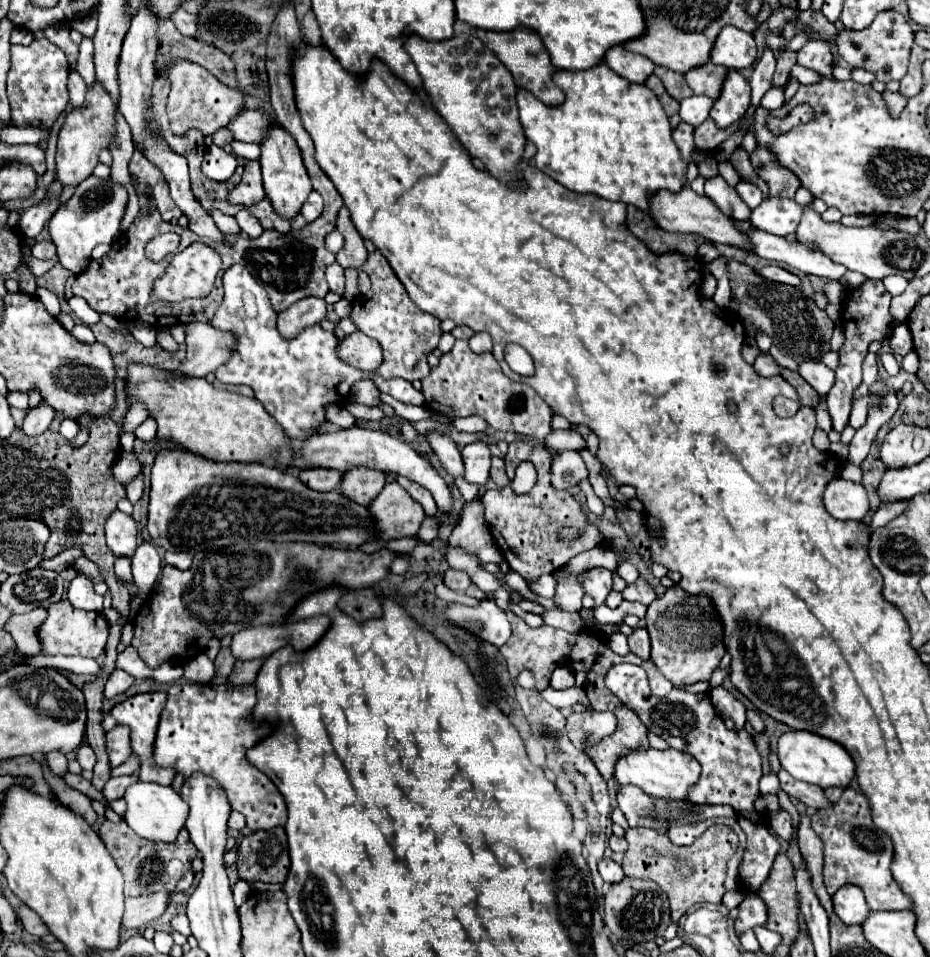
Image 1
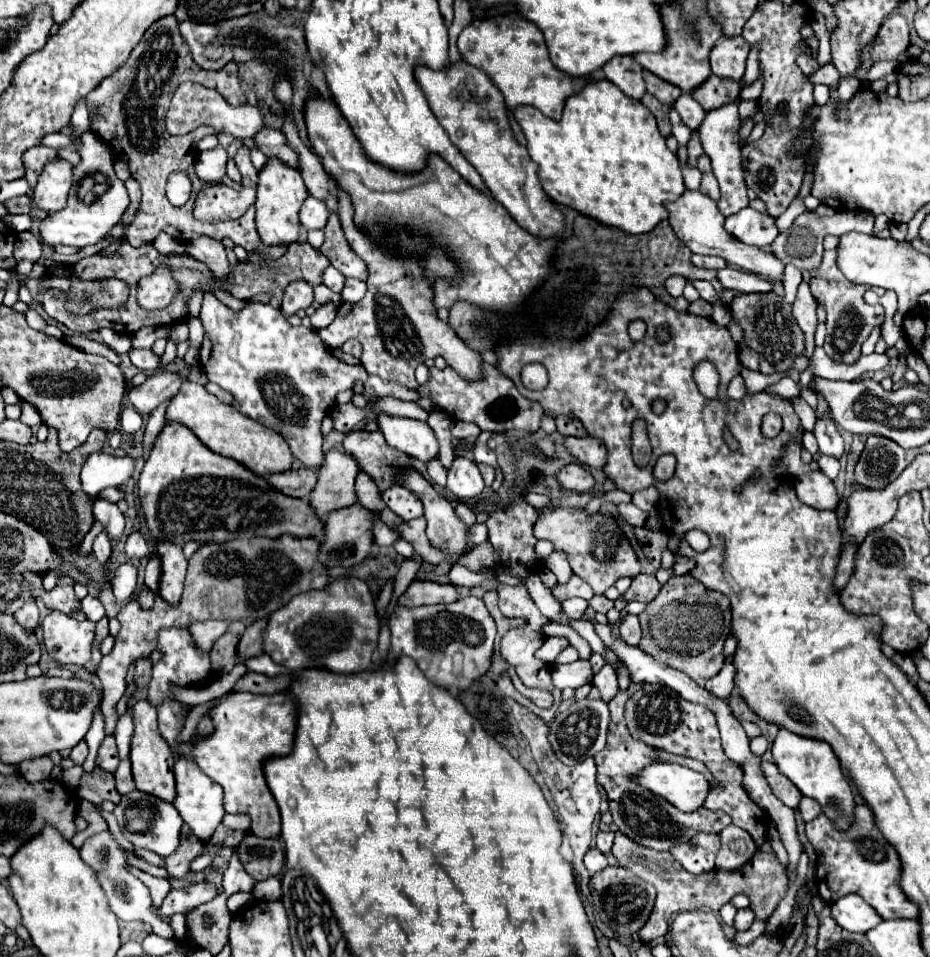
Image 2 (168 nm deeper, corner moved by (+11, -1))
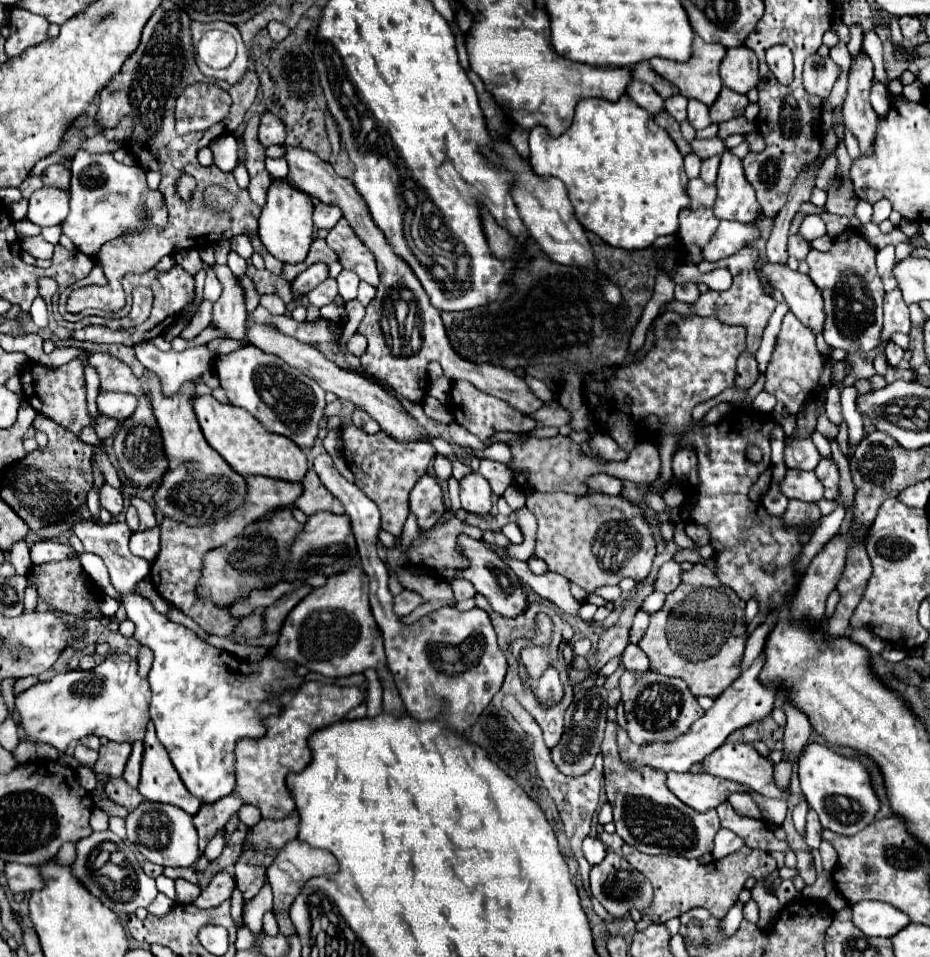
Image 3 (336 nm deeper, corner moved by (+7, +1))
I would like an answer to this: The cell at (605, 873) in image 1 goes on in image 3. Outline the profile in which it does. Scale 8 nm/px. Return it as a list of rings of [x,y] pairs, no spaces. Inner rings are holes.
[[[587,837],[587,839],[583,841],[583,855],[585,855],[585,859],[589,861],[589,865],[597,865],[597,863],[603,861],[603,857],[607,855],[607,851],[605,851],[605,845],[601,845],[599,839]]]

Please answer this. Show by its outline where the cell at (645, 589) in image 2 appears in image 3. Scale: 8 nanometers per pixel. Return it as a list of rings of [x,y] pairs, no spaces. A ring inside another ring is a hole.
[[[667,561],[659,571],[659,579],[655,581],[655,589],[663,591],[663,593],[671,593],[681,583],[681,573],[683,573],[683,567],[679,563]]]

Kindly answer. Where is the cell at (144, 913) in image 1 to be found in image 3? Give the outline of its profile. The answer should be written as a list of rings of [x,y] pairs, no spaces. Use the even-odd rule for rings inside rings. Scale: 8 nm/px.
[[[221,871],[219,875],[215,875],[215,879],[209,883],[209,887],[205,887],[201,891],[201,895],[195,899],[195,907],[201,909],[211,909],[215,905],[221,905],[223,901],[231,899],[235,889],[235,879],[229,871]]]

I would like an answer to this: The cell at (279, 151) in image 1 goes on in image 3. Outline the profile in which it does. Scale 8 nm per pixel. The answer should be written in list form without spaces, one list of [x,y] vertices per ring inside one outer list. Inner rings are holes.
[[[283,179],[273,181],[269,193],[267,193],[267,203],[261,211],[259,217],[259,237],[267,251],[277,257],[281,263],[301,263],[305,261],[309,247],[313,243],[313,201],[309,195],[293,189],[289,183]]]

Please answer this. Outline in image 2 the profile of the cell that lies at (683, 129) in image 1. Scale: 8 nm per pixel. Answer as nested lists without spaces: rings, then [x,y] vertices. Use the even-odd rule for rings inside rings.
[[[671,109],[669,119],[671,119],[671,127],[673,127],[673,135],[675,135],[677,143],[679,143],[679,145],[687,145],[687,141],[689,141],[689,137],[691,137],[691,129],[681,121],[681,117],[677,115],[675,109]]]

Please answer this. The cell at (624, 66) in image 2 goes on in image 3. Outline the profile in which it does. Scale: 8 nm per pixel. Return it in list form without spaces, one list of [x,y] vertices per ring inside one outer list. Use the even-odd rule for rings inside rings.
[[[633,79],[631,85],[627,87],[627,95],[629,95],[639,107],[643,107],[645,111],[649,111],[651,117],[655,117],[655,115],[659,115],[659,113],[665,111],[663,99],[661,99],[661,97],[651,89],[651,85],[647,85],[647,83],[641,83],[641,81]]]

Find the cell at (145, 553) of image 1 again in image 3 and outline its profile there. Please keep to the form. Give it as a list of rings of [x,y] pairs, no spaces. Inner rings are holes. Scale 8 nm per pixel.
[[[159,525],[153,529],[147,529],[147,531],[133,533],[131,541],[129,541],[131,553],[137,557],[143,557],[147,561],[153,561],[159,553],[159,533],[161,533]]]

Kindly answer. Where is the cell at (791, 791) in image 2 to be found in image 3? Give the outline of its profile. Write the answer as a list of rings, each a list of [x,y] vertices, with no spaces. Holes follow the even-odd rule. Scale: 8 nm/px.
[[[727,741],[719,749],[715,749],[709,757],[705,757],[705,761],[701,761],[701,767],[709,775],[737,781],[765,797],[773,799],[789,797],[789,791],[777,789],[773,781],[773,763],[761,757],[747,743]]]

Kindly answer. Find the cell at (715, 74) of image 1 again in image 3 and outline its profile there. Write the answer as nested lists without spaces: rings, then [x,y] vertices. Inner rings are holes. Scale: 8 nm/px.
[[[723,87],[717,101],[711,107],[711,121],[713,123],[723,123],[733,117],[741,117],[745,113],[745,107],[749,105],[745,95],[733,93],[731,89]]]

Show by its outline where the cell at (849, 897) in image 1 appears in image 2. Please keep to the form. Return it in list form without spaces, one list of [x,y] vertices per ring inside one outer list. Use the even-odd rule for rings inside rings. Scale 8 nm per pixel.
[[[845,895],[833,901],[831,915],[839,927],[853,933],[867,933],[881,921],[877,911],[873,911],[873,907],[869,907],[859,895]]]

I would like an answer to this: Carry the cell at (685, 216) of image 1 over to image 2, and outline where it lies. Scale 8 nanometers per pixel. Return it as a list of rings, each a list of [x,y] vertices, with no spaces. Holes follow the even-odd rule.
[[[685,191],[677,201],[673,203],[665,203],[665,209],[669,211],[669,225],[673,227],[675,235],[693,251],[699,255],[719,255],[723,257],[727,263],[733,263],[745,271],[751,273],[759,273],[761,277],[769,279],[769,281],[781,281],[783,275],[783,263],[779,259],[775,259],[771,253],[765,253],[763,249],[757,247],[749,247],[745,243],[741,243],[737,237],[729,235],[725,231],[725,217],[719,213],[717,203],[713,199],[709,199],[707,195],[703,195],[701,191]]]

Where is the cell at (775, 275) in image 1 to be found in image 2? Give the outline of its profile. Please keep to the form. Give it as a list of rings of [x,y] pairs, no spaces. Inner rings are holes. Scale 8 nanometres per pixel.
[[[731,267],[721,269],[717,273],[717,277],[725,289],[737,289],[743,293],[767,293],[775,287],[775,283],[761,279],[759,275],[753,275],[749,271],[741,271],[741,269],[731,269]]]

